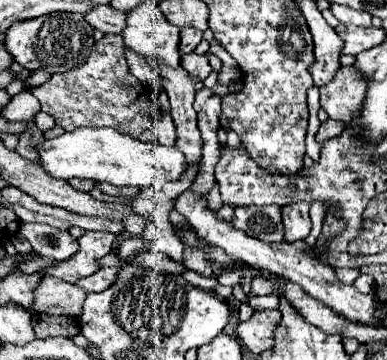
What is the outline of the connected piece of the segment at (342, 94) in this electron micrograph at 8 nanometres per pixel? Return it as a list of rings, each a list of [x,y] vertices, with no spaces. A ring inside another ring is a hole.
[[[340,67],[336,77],[320,89],[320,107],[344,123],[354,121],[364,105],[368,77],[356,67]]]

